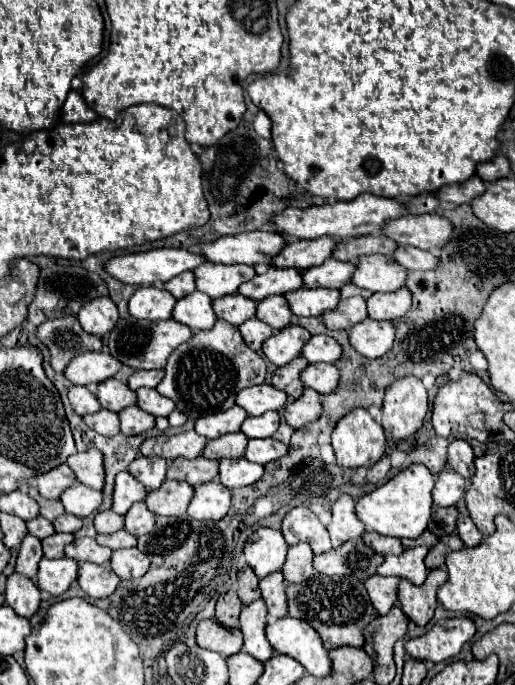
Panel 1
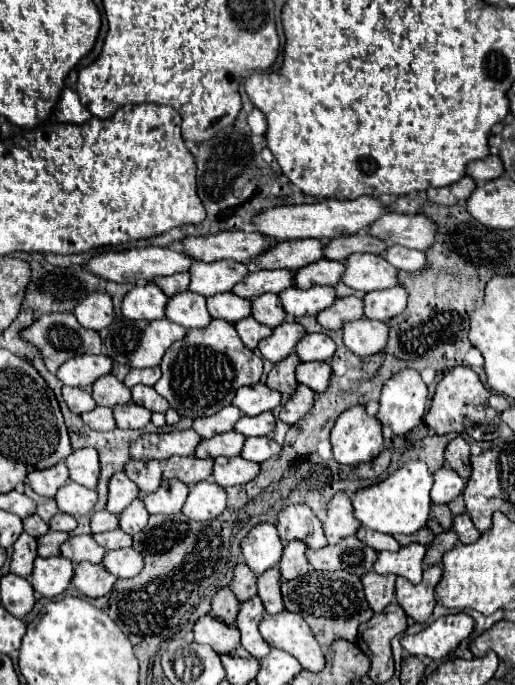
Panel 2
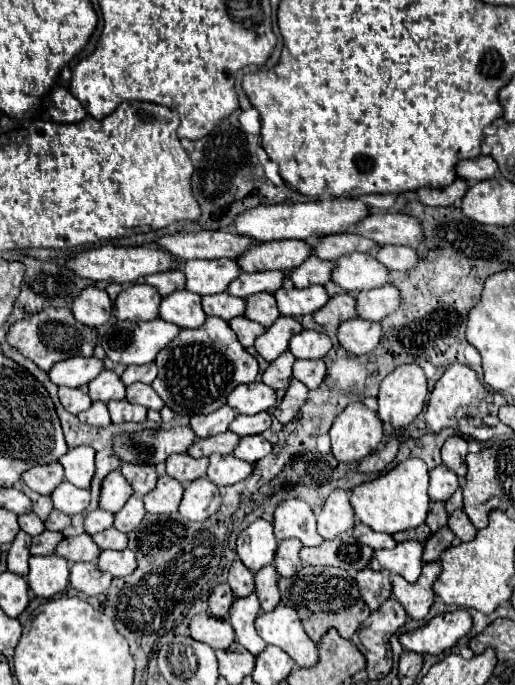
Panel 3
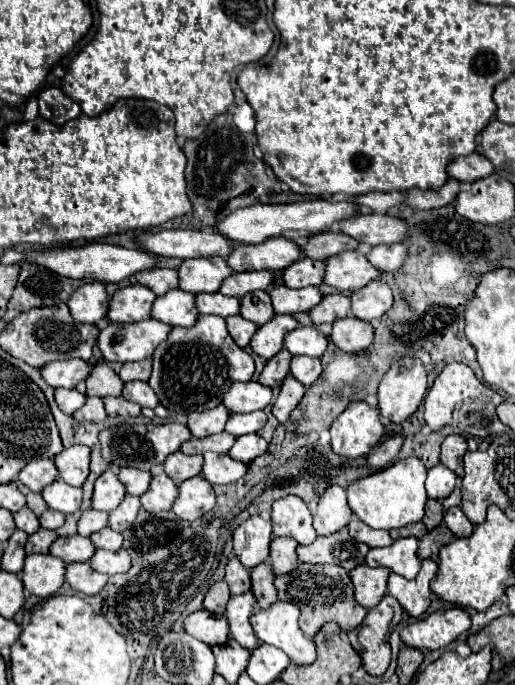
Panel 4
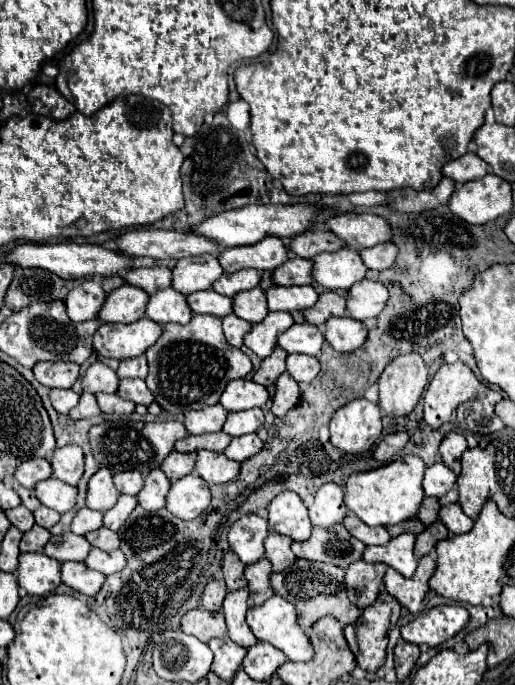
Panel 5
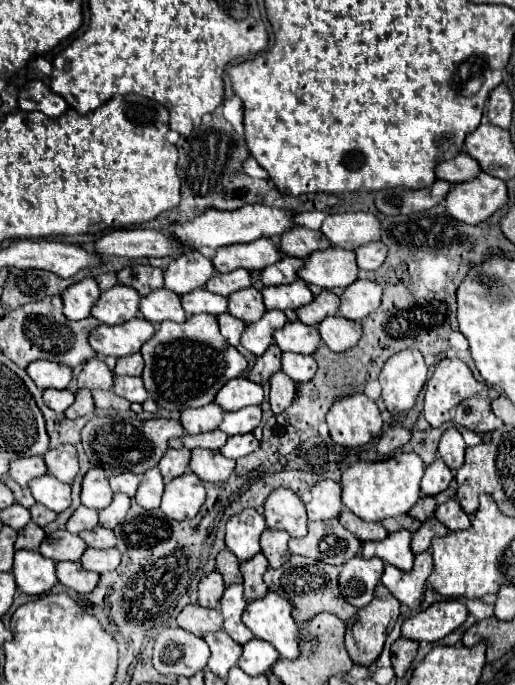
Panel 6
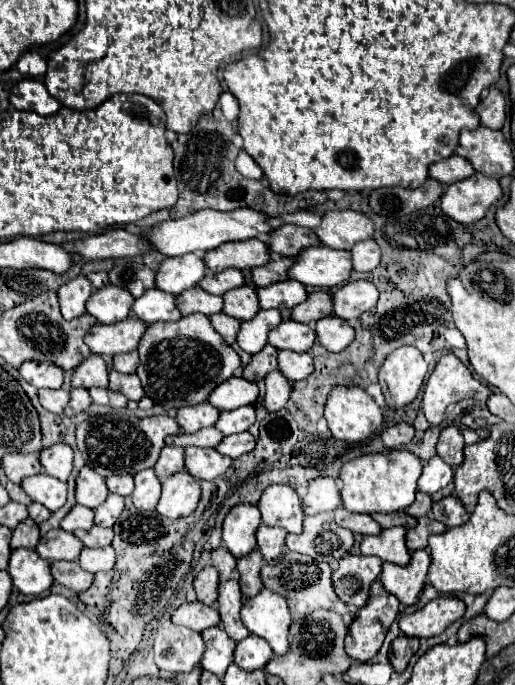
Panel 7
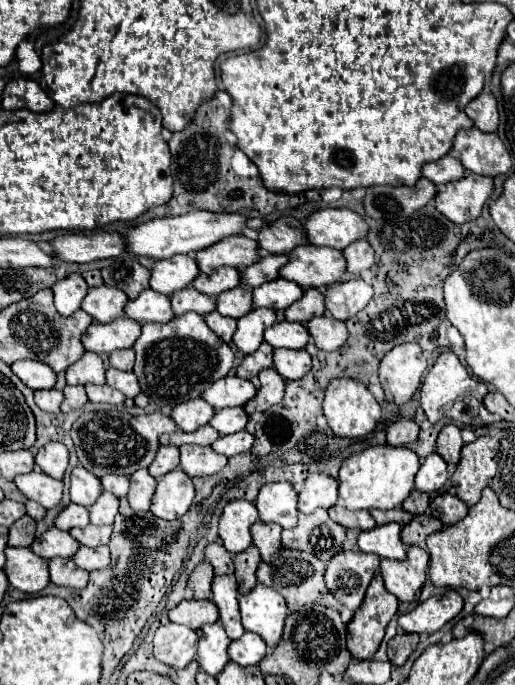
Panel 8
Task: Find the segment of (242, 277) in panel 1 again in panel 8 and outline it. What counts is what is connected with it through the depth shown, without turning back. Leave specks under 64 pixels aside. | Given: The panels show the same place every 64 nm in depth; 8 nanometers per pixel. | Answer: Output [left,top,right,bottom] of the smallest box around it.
[150,256,200,294]

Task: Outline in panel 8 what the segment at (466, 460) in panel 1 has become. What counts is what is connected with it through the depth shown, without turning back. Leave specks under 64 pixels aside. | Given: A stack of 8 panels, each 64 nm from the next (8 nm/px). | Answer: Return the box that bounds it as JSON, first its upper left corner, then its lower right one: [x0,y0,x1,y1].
[436,424,464,466]

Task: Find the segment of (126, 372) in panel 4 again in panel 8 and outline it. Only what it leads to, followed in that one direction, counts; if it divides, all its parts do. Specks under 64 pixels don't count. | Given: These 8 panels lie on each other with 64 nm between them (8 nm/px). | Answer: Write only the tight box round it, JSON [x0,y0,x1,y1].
[110,348,136,372]

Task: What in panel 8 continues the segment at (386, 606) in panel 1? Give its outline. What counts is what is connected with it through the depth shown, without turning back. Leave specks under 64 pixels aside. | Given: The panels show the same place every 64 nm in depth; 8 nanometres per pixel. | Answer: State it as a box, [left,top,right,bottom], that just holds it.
[326,552,380,610]

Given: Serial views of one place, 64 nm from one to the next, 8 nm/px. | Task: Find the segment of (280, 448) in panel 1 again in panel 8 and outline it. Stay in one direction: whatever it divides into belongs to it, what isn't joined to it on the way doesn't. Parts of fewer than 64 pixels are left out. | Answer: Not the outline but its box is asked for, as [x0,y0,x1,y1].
[212,430,254,456]

